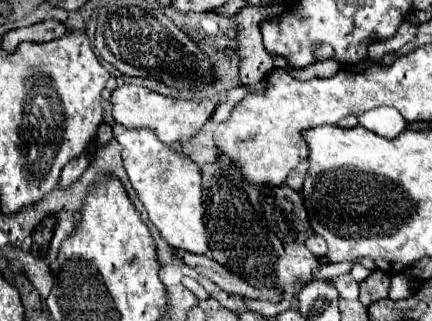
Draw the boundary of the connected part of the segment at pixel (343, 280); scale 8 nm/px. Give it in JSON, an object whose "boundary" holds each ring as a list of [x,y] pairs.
{"boundary":[[[343,274],[333,280],[333,284],[339,290],[339,296],[345,300],[357,300],[359,298],[359,282],[351,278],[351,274]]]}

